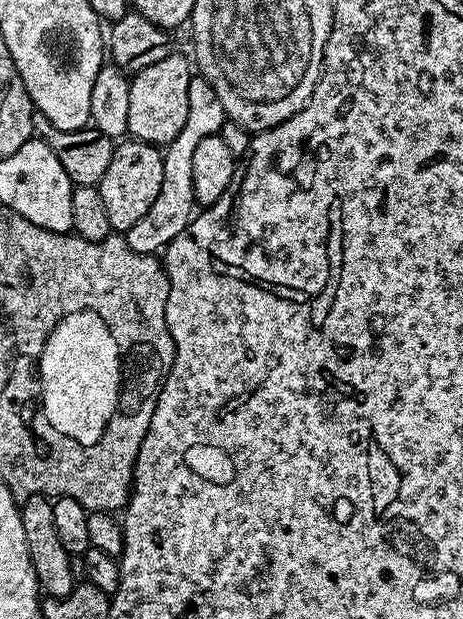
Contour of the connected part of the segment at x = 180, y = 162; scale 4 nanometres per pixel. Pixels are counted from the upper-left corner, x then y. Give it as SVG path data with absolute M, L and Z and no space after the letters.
M191 77L188 84L188 120L184 120L184 128L180 128L180 136L176 136L176 140L172 140L169 146L165 147L162 155L164 184L160 184L160 196L156 196L156 204L152 204L152 208L144 212L144 217L136 220L136 224L132 224L132 228L125 231L124 237L132 252L157 255L165 251L170 242L176 240L176 236L180 236L180 232L184 232L184 228L196 213L192 184L192 156L200 145L200 140L204 140L204 136L219 133L226 120L224 104L220 104L220 96L216 96L216 88L212 88L212 84L208 84L206 78Z

